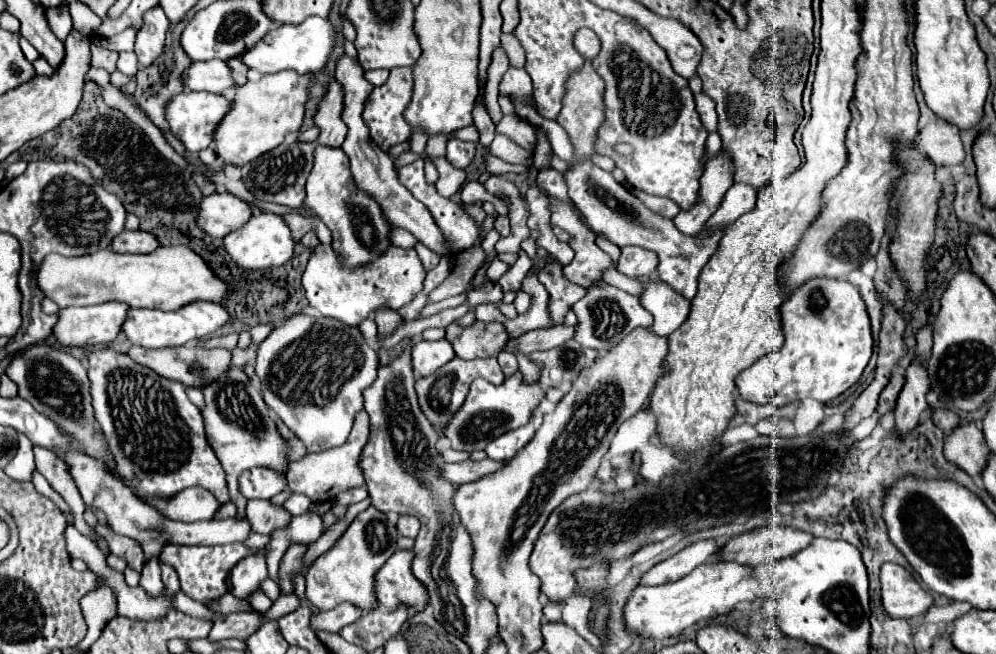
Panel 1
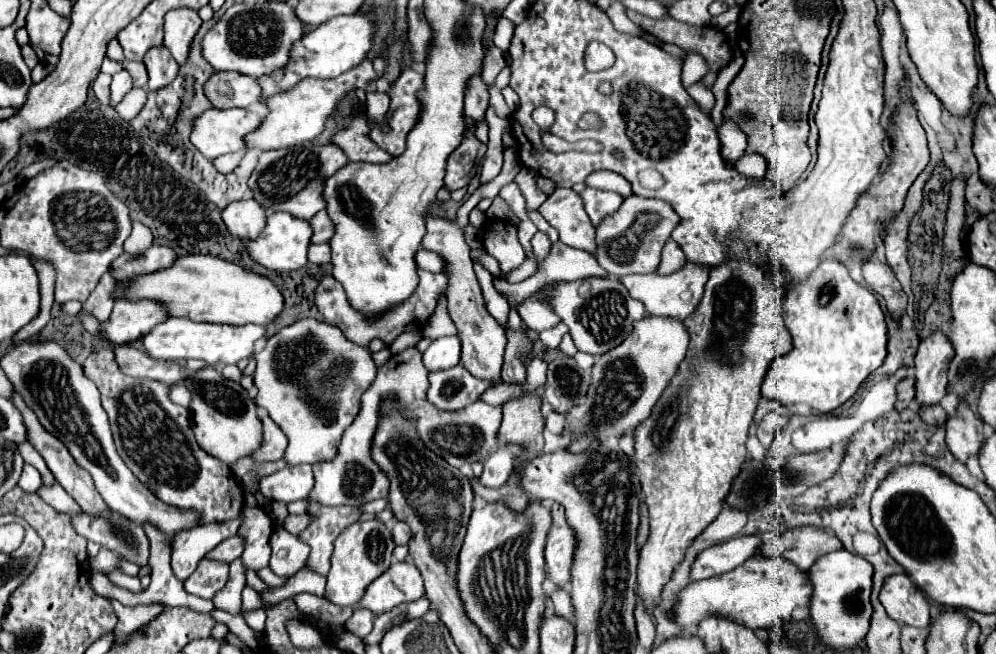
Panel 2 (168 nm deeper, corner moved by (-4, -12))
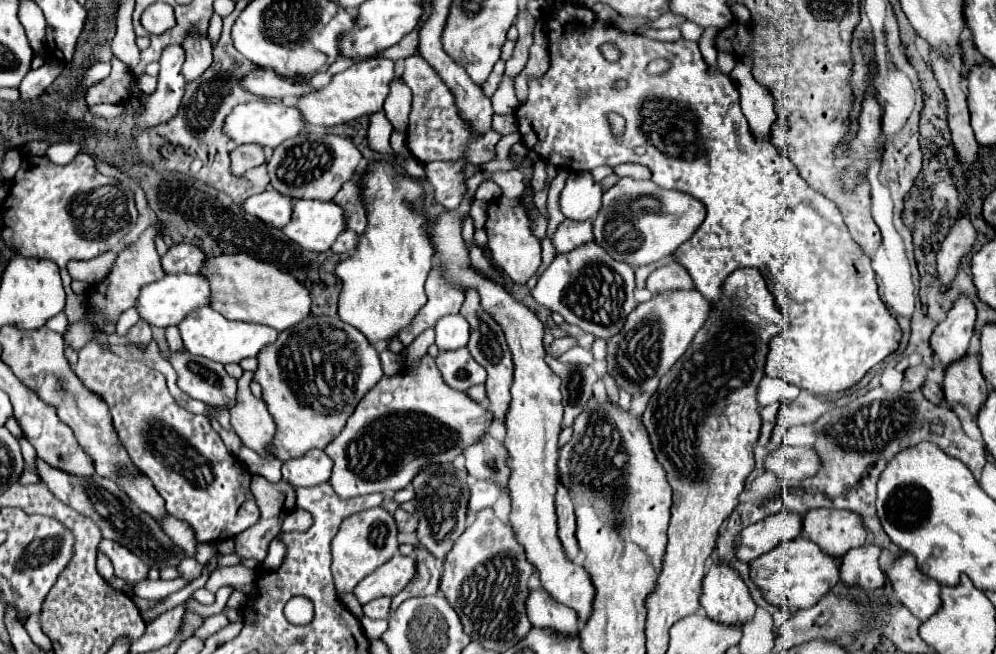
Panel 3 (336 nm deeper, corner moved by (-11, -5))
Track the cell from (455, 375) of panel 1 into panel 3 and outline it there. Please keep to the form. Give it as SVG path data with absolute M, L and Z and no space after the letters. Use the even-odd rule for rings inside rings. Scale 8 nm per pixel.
M467 347L441 351L435 361L439 371L443 373L445 383L457 391L465 391L471 385L485 383L485 369L471 357Z

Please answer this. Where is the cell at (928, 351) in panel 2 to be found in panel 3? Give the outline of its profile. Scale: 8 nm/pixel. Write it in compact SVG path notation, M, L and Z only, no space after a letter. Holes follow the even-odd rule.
M967 293L957 295L953 307L947 313L947 319L937 325L931 335L931 347L939 357L943 369L965 355L969 347L969 339L975 327L975 303Z

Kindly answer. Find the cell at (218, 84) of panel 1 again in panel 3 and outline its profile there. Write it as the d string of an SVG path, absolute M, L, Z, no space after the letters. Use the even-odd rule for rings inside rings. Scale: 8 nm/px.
M259 69L255 73L245 75L241 79L241 85L249 93L255 93L259 97L269 97L269 99L279 99L279 97L287 97L287 95L301 97L301 95L307 95L307 93L315 91L309 85L299 85L299 83L285 81L275 71L267 71L267 69Z

